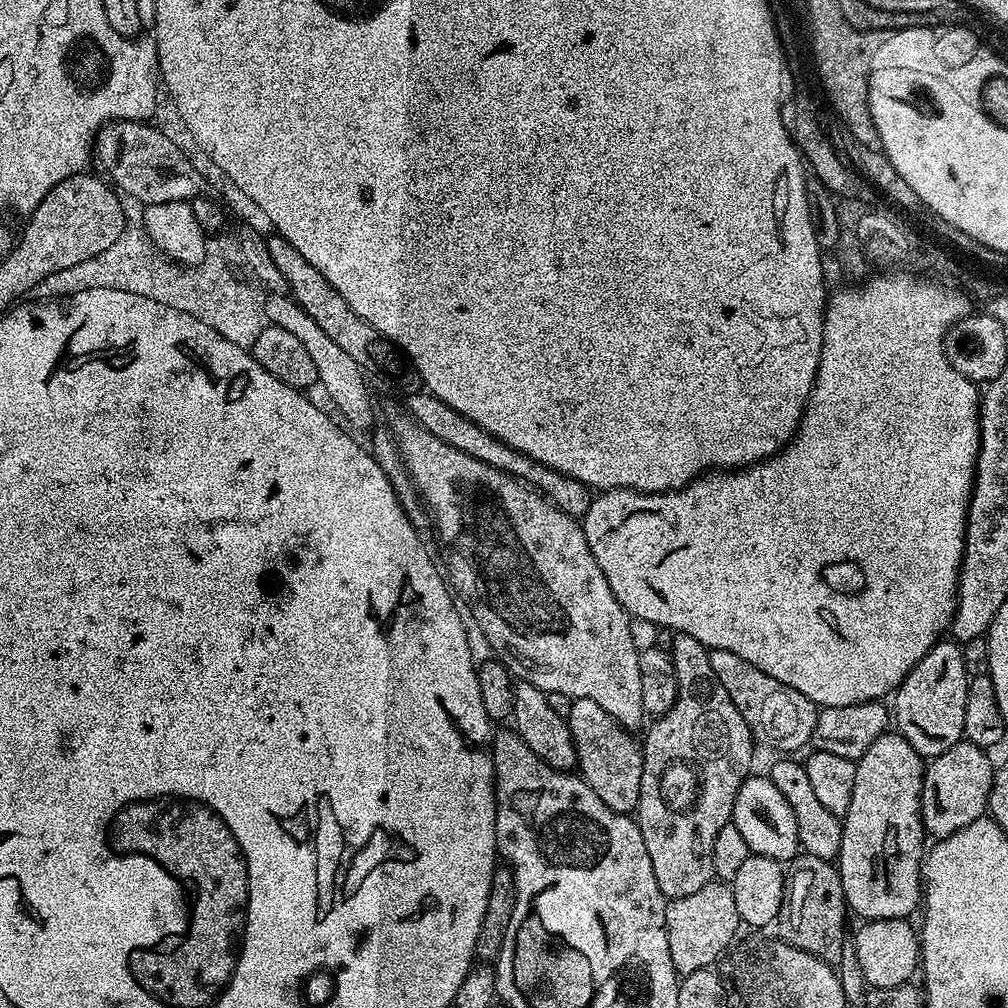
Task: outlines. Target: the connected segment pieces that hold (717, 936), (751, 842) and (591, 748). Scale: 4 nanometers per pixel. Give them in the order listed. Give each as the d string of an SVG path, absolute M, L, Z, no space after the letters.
M713 882L694 894L686 894L686 898L674 898L666 903L666 942L670 942L670 958L681 977L713 967L715 960L731 946L739 928L742 921L727 883Z
M749 775L748 779L742 782L738 798L734 798L731 823L738 826L751 855L791 862L801 851L798 822L794 822L794 810L790 810L790 802L782 798L778 786L774 786L774 782L769 780L767 775L756 775Z
M590 698L581 700L573 699L570 706L570 714L567 718L569 734L572 736L574 750L576 751L576 765L579 775L594 790L610 810L632 814L636 811L636 803L640 797L640 787L642 786L642 766L644 765L644 749L639 739L635 740L635 735L629 734L598 702L590 702Z

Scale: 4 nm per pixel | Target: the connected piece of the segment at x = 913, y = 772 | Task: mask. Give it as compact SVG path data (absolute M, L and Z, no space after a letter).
M889 730L883 736L879 736L877 740L870 745L870 750L866 750L866 754L862 754L862 758L856 761L856 773L854 774L854 794L850 797L850 810L846 810L846 814L842 817L844 829L842 830L842 846L840 847L840 855L838 857L838 867L840 869L840 877L842 878L842 890L844 897L848 903L849 909L853 913L856 912L861 917L861 921L869 920L902 920L911 917L911 912L917 911L918 905L922 900L922 861L926 855L926 833L924 823L920 817L920 799L922 798L922 786L924 785L924 769L926 767L925 757L919 756L914 750L914 746L910 746L910 742L906 742L906 738L900 735L899 731Z

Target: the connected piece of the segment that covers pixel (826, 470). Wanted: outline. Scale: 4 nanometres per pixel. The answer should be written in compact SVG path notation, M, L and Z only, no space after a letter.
M940 360L940 368L936 368L936 372L932 372L932 376L928 376L928 380L924 380L924 384L916 384L916 392L912 392L912 388L908 388L908 392L892 392L892 396L888 396L888 404L808 404L808 405L806 405L806 407L805 407L805 408L804 408L804 417L802 417L802 419L800 419L800 425L798 425L798 427L797 427L797 428L796 428L796 435L795 435L795 436L793 436L793 438L792 438L792 440L791 440L791 442L789 442L789 443L788 443L788 444L787 444L787 445L786 445L786 447L785 447L785 448L784 448L784 449L783 449L783 450L781 450L781 451L779 451L779 452L777 452L777 453L776 453L776 455L775 455L775 456L770 456L770 457L768 457L768 459L766 459L766 460L761 460L761 461L760 461L760 463L758 463L758 464L749 464L749 465L748 465L748 467L747 467L747 468L738 468L738 469L735 469L735 470L713 470L713 471L711 471L711 472L709 472L709 473L707 473L707 474L705 474L705 475L703 475L703 476L697 476L697 477L696 477L696 479L695 479L695 480L692 480L692 481L690 481L690 482L689 482L689 483L688 483L688 484L687 484L687 486L685 486L685 487L684 487L684 488L679 488L679 489L678 489L678 490L674 490L674 491L673 491L673 492L635 492L635 491L634 491L634 490L633 490L633 488L610 488L610 489L607 489L607 490L604 490L604 491L601 491L601 492L600 492L600 493L599 493L599 495L597 495L597 496L596 496L596 497L595 497L595 499L593 499L593 501L592 501L592 505L591 505L591 506L590 506L590 510L586 510L586 514L585 514L585 515L584 515L584 516L583 516L583 518L582 518L582 523L583 523L583 526L584 526L584 533L585 533L585 534L586 534L586 542L590 542L590 554L594 554L594 562L598 562L598 566L602 566L602 574L606 574L606 582L610 582L610 590L611 590L611 591L612 591L612 593L613 593L613 594L614 594L614 598L618 598L618 602L619 602L619 603L620 603L620 605L621 605L621 606L623 606L623 607L624 607L624 611L625 611L625 612L627 612L627 613L628 613L628 615L629 615L629 617L632 617L632 618L633 618L633 617L636 617L636 618L638 618L638 619L646 619L646 620L647 620L647 622L652 622L652 623L653 623L653 624L656 624L656 625L657 625L657 627L658 627L658 628L672 628L672 629L673 629L673 631L674 631L674 632L675 632L675 633L678 633L678 632L681 632L681 633L682 633L682 634L690 634L690 638L698 638L698 642L702 642L702 643L703 643L703 644L704 644L704 647L705 647L705 648L707 648L707 649L709 649L709 650L711 650L711 649L714 649L714 648L717 648L717 649L718 649L718 650L730 650L730 651L731 651L731 652L733 652L733 653L734 653L734 654L738 654L738 658L746 658L746 662L750 662L750 666L758 666L758 670L762 670L762 674L770 674L770 678L778 678L778 682L786 682L786 686L794 686L794 690L798 690L798 694L806 694L806 698L810 698L810 702L814 702L814 703L815 703L815 704L816 704L816 705L818 705L818 706L819 706L819 707L820 707L820 708L829 708L829 707L830 707L830 706L854 706L854 705L855 705L855 704L861 704L861 703L862 703L862 702L870 702L870 701L871 701L871 700L878 700L878 701L883 701L883 700L884 700L884 699L885 699L885 697L884 697L884 695L886 695L886 694L887 694L887 692L888 692L888 695L889 695L889 694L892 694L892 693L895 693L895 691L896 691L896 689L897 689L897 688L899 688L899 686L900 686L900 683L902 683L902 681L903 681L903 680L904 680L904 679L905 679L905 678L906 678L906 674L910 674L910 670L914 670L914 666L915 666L915 665L916 665L916 663L917 663L917 662L918 662L918 661L920 661L920 660L921 660L921 658L922 658L922 657L923 657L923 656L925 656L925 654L927 654L927 652L928 652L928 651L929 651L929 650L931 650L931 648L932 648L932 647L933 647L933 646L934 646L934 645L935 645L935 644L936 644L936 643L938 643L938 641L939 641L939 640L940 640L940 639L941 639L941 637L943 637L943 636L944 636L944 635L945 635L945 633L947 633L947 632L948 632L948 631L949 631L949 628L950 628L950 625L951 625L951 622L952 622L952 616L953 616L953 615L954 615L954 614L955 614L955 613L956 613L956 585L957 585L957 584L959 584L959 582L960 582L960 563L961 563L961 562L962 562L962 558L963 558L963 557L964 557L964 531L965 531L965 530L966 530L966 526L967 526L967 525L968 525L968 503L969 503L969 502L970 502L970 498L971 498L971 497L972 497L972 485L973 485L973 484L975 484L975 483L976 483L976 455L977 455L977 454L978 454L978 453L979 453L979 452L980 452L980 401L981 401L981 399L982 399L982 396L981 396L981 393L980 393L980 392L979 392L979 391L978 391L978 388L977 388L977 385L976 385L976 384L975 384L975 383L973 383L973 382L972 382L972 381L970 381L970 380L968 380L968 379L967 379L967 378L966 378L966 377L964 377L964 376L963 376L963 375L962 375L962 373L959 373L959 372L958 372L958 370L956 370L956 369L955 369L955 368L954 368L954 366L952 366L952 365L951 365L951 364L950 364L950 363L949 363L949 362L948 362L948 360Z

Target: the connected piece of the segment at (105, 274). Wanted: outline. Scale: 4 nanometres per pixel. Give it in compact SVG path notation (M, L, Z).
M126 230L118 238L118 242L110 246L110 250L102 250L102 254L94 258L86 258L86 262L78 262L66 270L54 270L54 274L47 276L34 289L35 299L50 300L73 296L82 290L95 288L126 290L130 294L138 294L142 298L162 302L162 306L182 310L190 314L190 318L198 318L198 322L206 322L206 326L222 334L222 338L234 342L234 346L251 350L266 323L265 297L260 296L261 289L255 283L252 285L239 280L232 273L231 266L220 256L205 255L202 263L196 267L179 266L162 258L151 260L148 257L149 247L146 245L145 237L137 232Z

